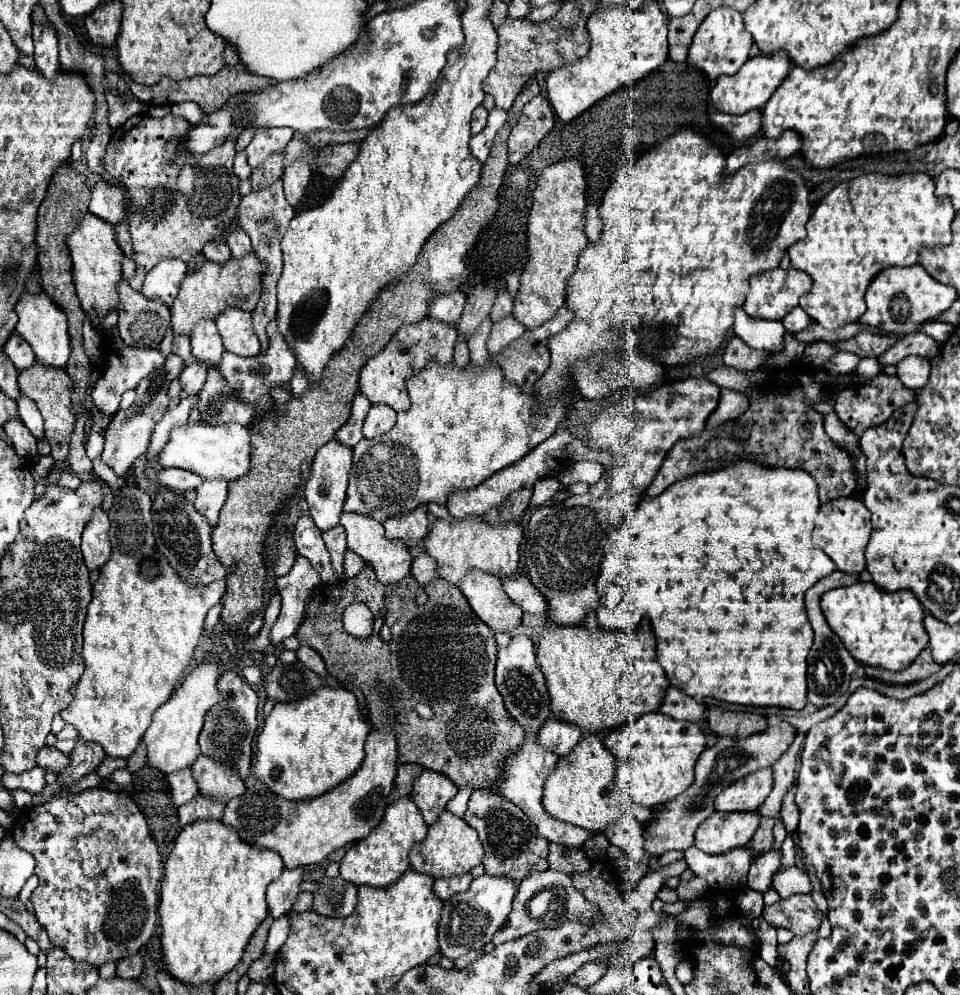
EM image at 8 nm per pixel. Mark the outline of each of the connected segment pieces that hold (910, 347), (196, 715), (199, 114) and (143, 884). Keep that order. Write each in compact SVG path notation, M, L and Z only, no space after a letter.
M915 332L911 336L905 336L905 338L897 340L887 352L883 352L883 356L879 356L879 364L881 364L881 368L885 364L895 366L899 360L903 360L911 354L917 354L917 356L923 356L923 358L931 360L931 358L937 356L937 352L939 352L939 346L933 338L925 336L923 332Z
M211 662L199 664L179 686L179 692L171 696L153 716L151 726L147 728L143 742L147 744L147 766L159 770L161 774L171 774L183 768L189 768L197 756L201 754L197 736L203 728L203 718L207 710L213 704L219 704L219 700L225 700L225 696L219 694L217 690L217 680L219 680L219 670Z
M181 102L181 104L173 104L171 106L171 114L173 116L181 116L181 118L185 118L189 124L197 124L199 122L199 118L203 118L203 110L199 108L199 106L195 106L193 102Z
M89 788L83 790L71 798L65 796L55 796L51 798L47 804L41 806L33 806L27 810L21 810L19 816L13 822L13 840L21 850L27 850L33 858L35 858L35 874L39 876L39 886L31 892L31 904L35 908L35 916L39 920L39 924L47 930L49 940L63 948L65 954L77 962L87 962L95 968L99 968L105 962L119 962L121 958L127 958L131 954L135 954L141 946L145 946L149 942L149 938L155 932L157 926L157 904L159 904L159 892L161 892L161 880L163 880L163 858L157 850L157 844L153 842L145 816L141 814L141 810L137 808L137 804L127 796L127 794L119 794L119 792L111 792L105 788Z

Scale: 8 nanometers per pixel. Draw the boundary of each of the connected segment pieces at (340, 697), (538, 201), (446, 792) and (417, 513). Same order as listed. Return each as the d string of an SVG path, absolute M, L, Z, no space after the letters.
M321 686L303 700L275 704L257 740L255 776L285 800L317 798L359 770L367 734L369 726L361 718L355 694Z
M561 160L543 170L543 176L539 176L539 184L533 192L533 206L529 212L529 264L525 272L521 274L521 286L513 304L513 316L519 320L527 330L539 328L547 320L551 320L557 310L565 304L565 286L567 278L575 272L575 264L579 258L579 252L589 244L585 230L583 230L583 212L585 212L585 174L579 160Z
M423 770L413 784L411 800L419 806L419 812L427 826L435 824L445 810L447 802L457 794L457 786L439 772Z
M427 506L415 508L409 514L395 516L385 520L385 536L389 540L401 540L407 548L419 546L423 538L429 532L429 520L427 520Z

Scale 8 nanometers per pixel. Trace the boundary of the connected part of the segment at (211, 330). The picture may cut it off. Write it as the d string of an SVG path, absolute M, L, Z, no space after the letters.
M203 320L195 326L195 330L191 334L191 348L193 348L193 356L199 362L219 368L225 348L223 348L223 342L219 340L215 320Z

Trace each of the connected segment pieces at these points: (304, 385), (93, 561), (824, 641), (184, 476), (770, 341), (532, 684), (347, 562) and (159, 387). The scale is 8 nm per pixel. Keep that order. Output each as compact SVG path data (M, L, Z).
M295 370L295 374L293 374L293 380L291 380L291 394L293 396L303 396L305 392L307 392L307 388L309 388L309 382L307 382L307 376L305 376L305 372L303 370Z
M97 508L93 512L93 518L89 520L87 528L83 530L83 542L81 542L81 552L83 552L83 562L89 570L97 570L109 560L111 556L111 542L109 542L109 518L103 512L103 508Z
M835 570L831 576L827 578L821 578L813 588L807 590L805 594L805 606L807 606L807 616L809 616L809 622L815 630L815 642L813 642L813 648L809 652L809 668L807 668L807 698L809 702L813 702L815 706L823 708L823 706L829 706L829 704L835 704L839 696L843 696L849 688L849 682L851 682L851 674L857 670L857 662L851 658L851 654L845 650L845 646L841 644L839 636L835 636L835 632L829 628L829 624L825 622L825 616L821 612L821 606L819 606L819 600L821 596L827 592L827 590L833 590L833 588L839 588L839 586L851 586L855 584L859 578L857 576L849 576L845 572L839 572Z
M161 468L157 474L157 482L173 492L185 492L185 490L195 490L203 480L197 474L191 474L187 470L179 468Z
M743 308L735 310L733 334L755 350L769 350L769 352L783 350L783 336L785 336L783 324L781 322L765 324L763 320L753 320L745 314Z
M513 636L509 646L499 648L497 652L497 670L495 670L495 684L505 700L505 708L513 720L517 720L525 730L539 732L539 728L551 718L549 710L549 694L545 688L543 672L535 660L533 642L527 636Z
M347 550L345 552L345 558L343 558L343 568L345 568L343 578L347 580L347 578L357 576L363 570L363 562L359 560L359 556L355 556L355 554L351 554L351 550Z
M175 354L169 356L169 358L165 360L165 364L163 364L157 372L153 372L151 376L145 376L145 378L139 382L135 402L133 402L127 410L115 412L113 420L109 422L109 426L107 426L107 430L105 430L105 448L103 448L101 460L103 460L109 468L113 468L113 472L115 472L117 476L123 476L123 474L131 468L131 464L133 464L139 456L145 454L145 450L147 450L147 446L149 446L149 440L151 440L151 432L153 432L155 424L161 420L161 416L163 416L163 412L167 410L167 406L169 406L167 388L169 388L171 380L179 376L181 368L183 368L183 360L181 360L179 356L175 356Z

